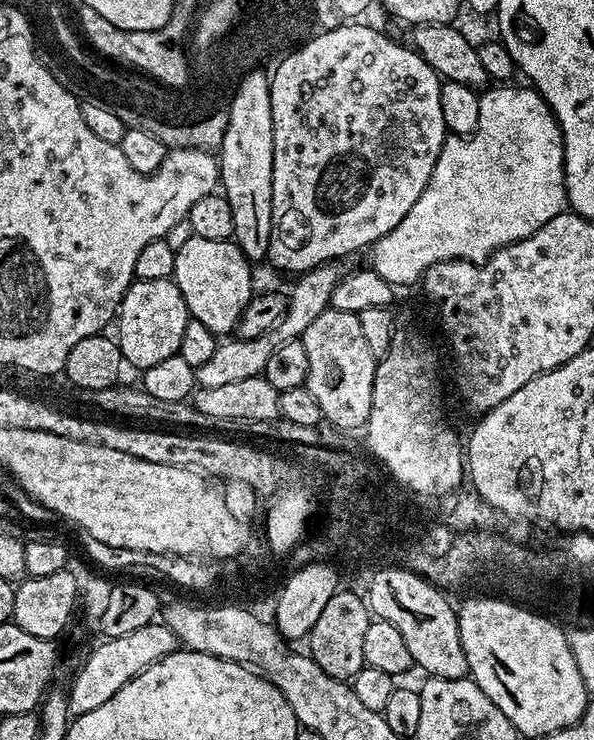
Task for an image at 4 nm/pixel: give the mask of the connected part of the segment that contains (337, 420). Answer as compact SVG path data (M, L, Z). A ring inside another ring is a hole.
M329 307L327 312L318 314L318 318L314 318L310 326L306 326L302 339L306 346L306 358L310 361L306 387L310 390L310 394L314 394L314 402L318 402L324 420L341 430L363 429L372 413L372 395L378 362L374 354L370 354L370 346L362 334L359 315Z

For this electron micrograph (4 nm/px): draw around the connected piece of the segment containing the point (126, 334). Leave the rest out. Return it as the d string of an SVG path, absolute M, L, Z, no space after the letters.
M133 279L126 294L120 299L118 319L114 324L114 328L120 331L118 343L123 363L133 364L137 370L143 370L177 355L182 346L182 333L186 331L188 319L188 307L175 279Z

